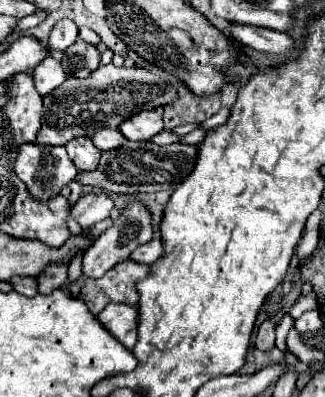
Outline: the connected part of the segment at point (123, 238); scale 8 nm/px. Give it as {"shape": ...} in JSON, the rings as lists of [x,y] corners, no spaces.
{"shape":[[[129,202],[121,214],[113,220],[113,226],[107,228],[95,242],[93,246],[85,252],[83,256],[83,274],[89,278],[99,278],[113,266],[117,266],[123,260],[129,260],[131,250],[135,250],[141,244],[147,244],[153,238],[153,224],[151,224],[151,212],[145,204],[141,202]]]}

